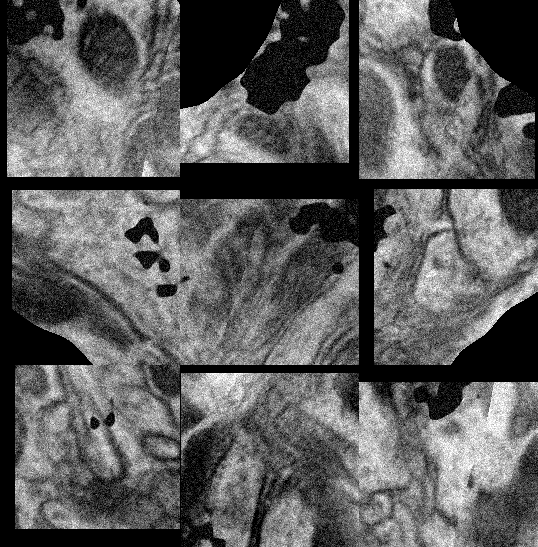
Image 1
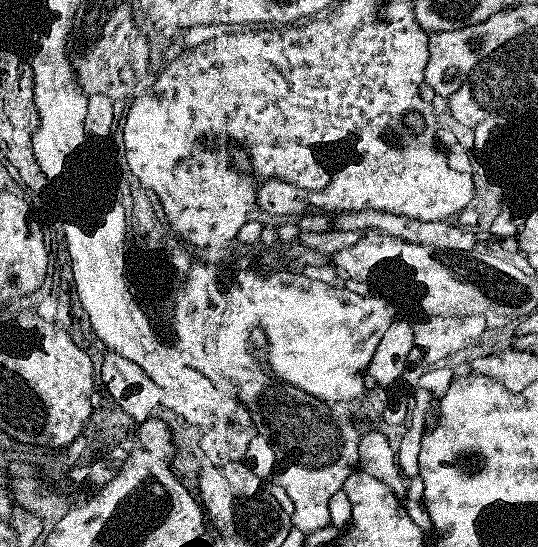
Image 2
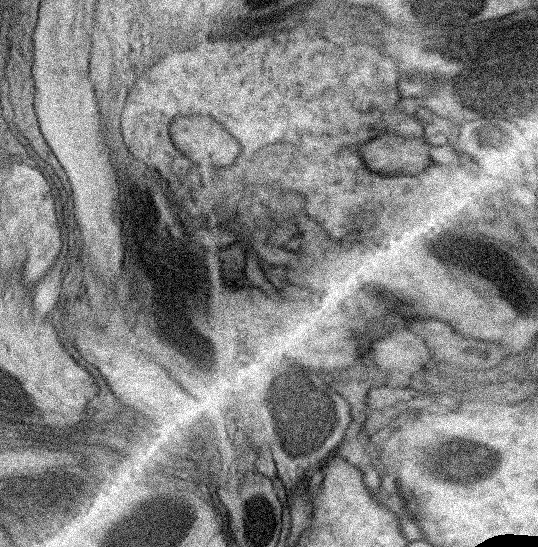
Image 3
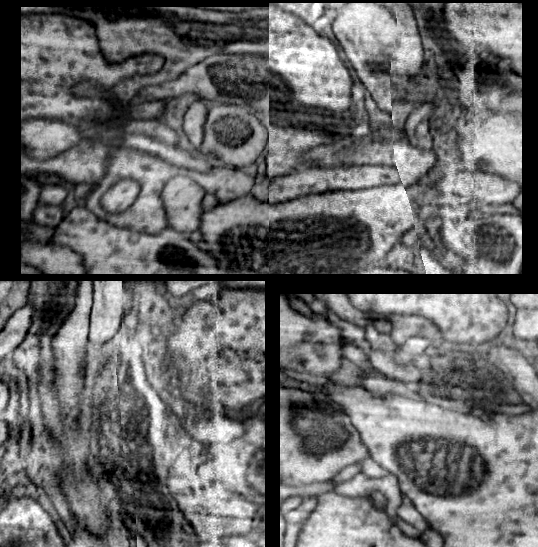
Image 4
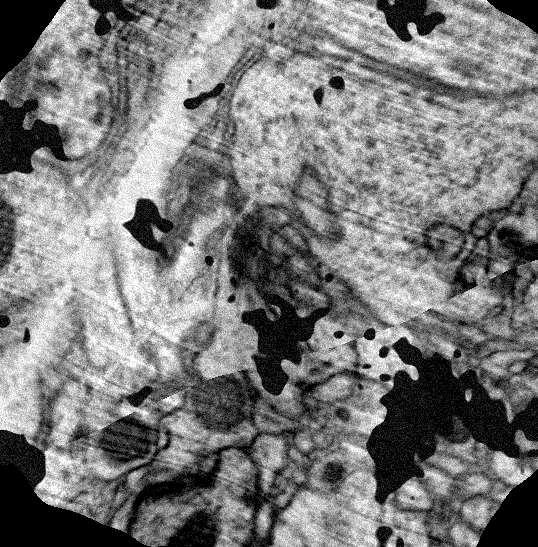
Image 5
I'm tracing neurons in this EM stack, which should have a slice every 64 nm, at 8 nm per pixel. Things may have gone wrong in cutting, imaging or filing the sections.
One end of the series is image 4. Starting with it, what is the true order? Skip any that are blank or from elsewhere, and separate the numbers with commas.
4, 1, 3, 2, 5

